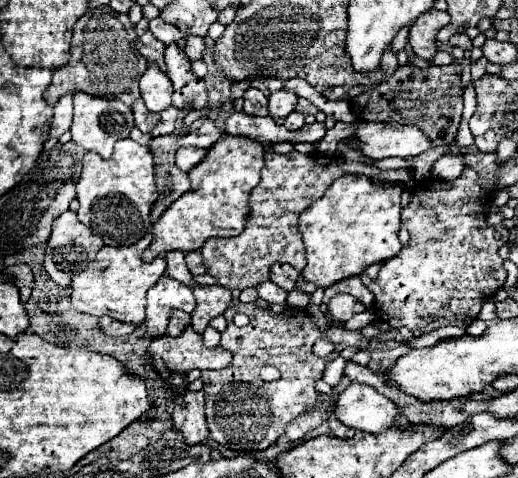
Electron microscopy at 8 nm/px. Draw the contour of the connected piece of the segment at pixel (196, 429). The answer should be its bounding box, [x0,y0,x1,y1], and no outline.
[169,390,207,446]

